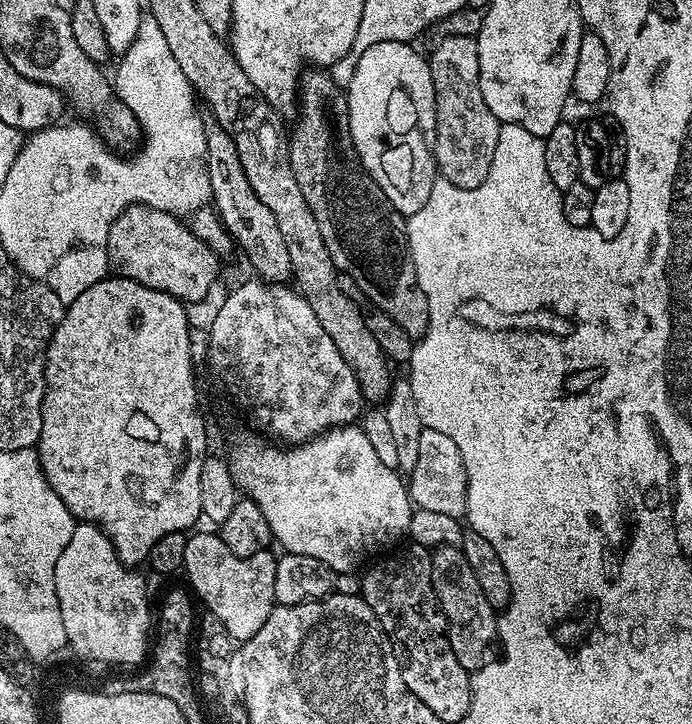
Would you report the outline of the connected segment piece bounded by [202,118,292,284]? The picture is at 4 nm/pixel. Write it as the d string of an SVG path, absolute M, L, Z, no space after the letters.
M208 118L203 121L202 147L204 149L204 163L210 182L211 203L216 203L214 207L215 215L218 217L221 225L228 231L229 237L233 241L240 243L240 248L244 251L246 259L252 263L252 268L257 277L267 280L269 284L288 284L292 280L292 267L290 266L290 253L286 251L286 242L282 239L282 230L278 230L278 221L274 214L258 199L258 194L250 187L250 178L246 178L246 170L242 170L242 162L238 158L238 146L234 146L234 138L226 134L216 124L216 121Z

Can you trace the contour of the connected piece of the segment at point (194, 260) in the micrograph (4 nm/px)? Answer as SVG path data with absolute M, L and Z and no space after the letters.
M132 204L127 210L117 218L116 221L110 226L110 238L108 239L108 262L109 265L119 275L125 276L126 278L130 278L134 282L138 282L142 286L146 286L147 288L153 288L154 290L162 290L163 292L168 292L172 296L178 297L179 300L183 300L185 302L194 301L201 299L205 296L205 294L210 290L212 284L217 283L218 276L216 276L216 271L219 270L220 264L218 261L217 253L213 252L212 245L205 242L205 240L196 235L195 231L191 227L188 228L183 219L178 216L172 216L169 212L163 212L162 210L158 210L157 208L151 208L150 206L146 206L145 204Z

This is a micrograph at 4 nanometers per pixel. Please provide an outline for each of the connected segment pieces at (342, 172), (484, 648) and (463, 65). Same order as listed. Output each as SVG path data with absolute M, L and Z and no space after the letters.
M312 70L312 72L303 77L300 81L298 89L298 113L300 112L300 121L296 124L292 136L290 132L290 143L288 145L288 157L292 163L294 174L298 178L298 186L302 186L302 195L306 197L306 206L310 206L310 211L314 214L314 219L318 222L318 230L322 230L322 239L326 242L326 250L330 250L330 258L334 262L337 273L345 274L368 295L368 300L374 306L375 311L385 312L390 318L394 318L394 322L398 322L398 326L402 326L402 330L406 330L406 334L413 338L423 336L424 331L428 329L428 303L426 302L426 294L422 294L422 286L418 286L418 274L414 270L414 262L412 255L408 253L408 234L406 231L405 217L390 202L390 198L386 198L386 194L382 194L382 190L378 186L378 182L372 180L372 176L362 166L362 162L356 153L354 146L354 138L350 134L350 114L348 113L348 93L345 89L339 88L334 82L331 71L328 70Z
M439 544L437 548L431 549L431 554L432 585L448 623L450 650L454 650L454 658L458 658L468 673L482 670L498 656L497 609L486 598L478 578L474 578L474 570L470 570L470 562L466 562L464 551L460 547Z
M476 37L446 38L431 49L428 65L436 95L436 135L432 140L432 153L436 155L439 175L459 188L476 187L484 181L494 162L501 125L482 98Z

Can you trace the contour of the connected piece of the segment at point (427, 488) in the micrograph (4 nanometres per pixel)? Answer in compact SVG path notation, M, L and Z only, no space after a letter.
M424 427L418 438L418 462L414 462L414 470L406 480L413 505L422 510L435 510L437 514L450 514L450 518L460 520L468 510L466 468L467 463L462 454L458 454L458 444L452 436Z

